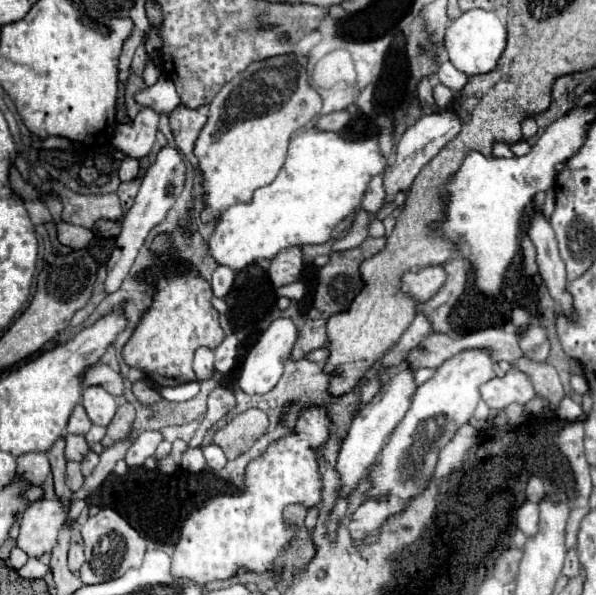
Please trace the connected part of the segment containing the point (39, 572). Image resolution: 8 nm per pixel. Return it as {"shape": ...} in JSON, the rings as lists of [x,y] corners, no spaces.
{"shape":[[[29,559],[25,567],[19,569],[19,575],[25,579],[41,579],[49,573],[49,565],[43,565],[39,559]]]}

